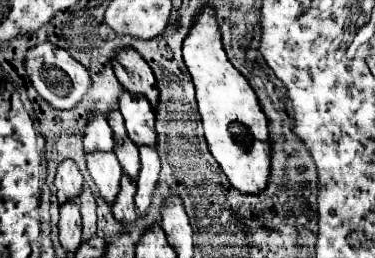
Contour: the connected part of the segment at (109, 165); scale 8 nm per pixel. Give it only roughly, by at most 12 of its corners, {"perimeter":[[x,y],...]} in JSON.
{"perimeter":[[115,153],[87,155],[101,199],[115,203],[121,165]]}

